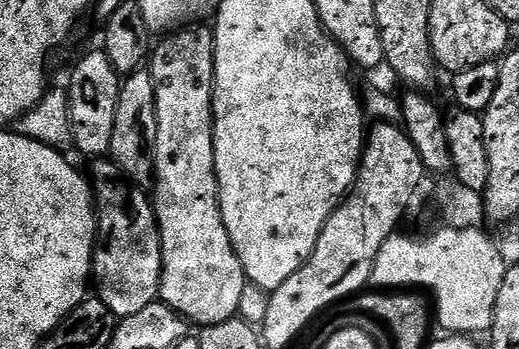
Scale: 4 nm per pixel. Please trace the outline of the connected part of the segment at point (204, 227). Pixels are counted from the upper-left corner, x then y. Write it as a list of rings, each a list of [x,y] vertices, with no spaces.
[[[205,24],[187,25],[160,40],[162,42],[158,46],[156,43],[152,47],[151,61],[147,66],[155,84],[155,108],[157,109],[157,149],[153,155],[153,164],[155,167],[155,187],[157,186],[155,213],[157,215],[157,227],[161,233],[161,292],[159,298],[160,301],[166,302],[176,314],[186,318],[190,324],[197,325],[198,322],[198,327],[204,328],[219,325],[231,318],[238,317],[239,299],[243,297],[243,288],[247,284],[243,264],[231,244],[231,236],[227,236],[227,228],[223,224],[223,216],[221,215],[221,202],[217,198],[217,169],[215,168],[215,148],[213,147],[213,69],[215,68],[213,31]]]

